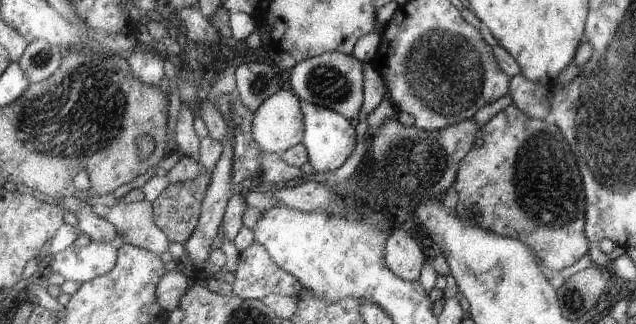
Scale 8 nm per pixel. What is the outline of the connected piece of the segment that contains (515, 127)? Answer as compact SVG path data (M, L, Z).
M511 104L499 111L482 128L483 144L475 147L461 161L454 188L459 194L457 210L467 214L470 210L481 212L481 226L501 232L501 236L517 236L529 244L539 260L551 270L565 270L585 256L591 242L586 230L586 196L581 171L564 132L551 120L539 120L525 114Z

